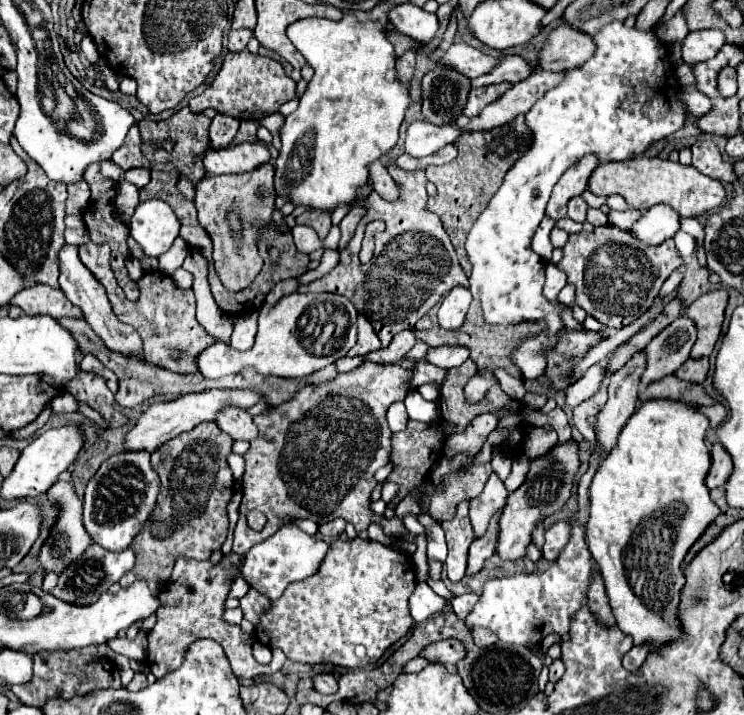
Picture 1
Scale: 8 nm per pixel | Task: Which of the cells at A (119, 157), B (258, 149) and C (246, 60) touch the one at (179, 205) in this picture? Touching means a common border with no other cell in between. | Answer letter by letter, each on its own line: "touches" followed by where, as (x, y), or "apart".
A: touches (140, 146)
B: touches (203, 160)
C: touches (202, 111)

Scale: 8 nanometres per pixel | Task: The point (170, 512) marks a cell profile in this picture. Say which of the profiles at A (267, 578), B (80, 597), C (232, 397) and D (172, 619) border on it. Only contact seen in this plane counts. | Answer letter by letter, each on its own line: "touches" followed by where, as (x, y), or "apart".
A: apart
B: touches (133, 564)
C: touches (181, 434)
D: touches (174, 563)

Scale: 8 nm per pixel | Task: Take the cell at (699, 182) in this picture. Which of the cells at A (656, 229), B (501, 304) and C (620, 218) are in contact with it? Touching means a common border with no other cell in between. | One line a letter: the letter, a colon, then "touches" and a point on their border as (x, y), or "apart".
A: touches (667, 205)
B: touches (621, 161)
C: touches (635, 208)

